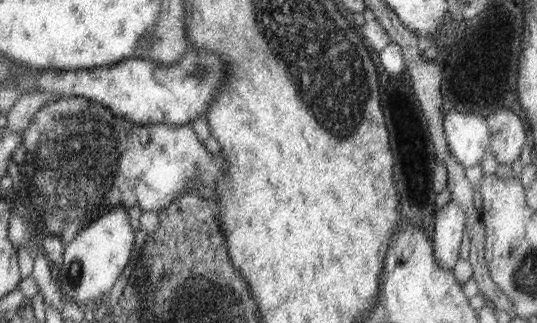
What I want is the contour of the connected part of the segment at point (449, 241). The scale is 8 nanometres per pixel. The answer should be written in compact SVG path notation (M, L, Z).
M449 201L435 215L434 249L438 265L453 269L459 257L465 230L466 212L456 201Z

